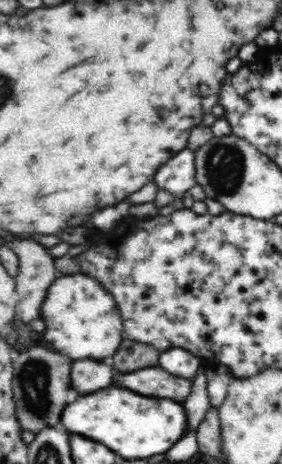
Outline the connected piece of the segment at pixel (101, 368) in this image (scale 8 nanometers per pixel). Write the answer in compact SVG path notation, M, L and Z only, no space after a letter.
M76 360L74 374L70 374L70 382L78 394L90 394L90 390L102 390L102 386L110 386L110 378L114 376L114 368L106 362L96 360Z

